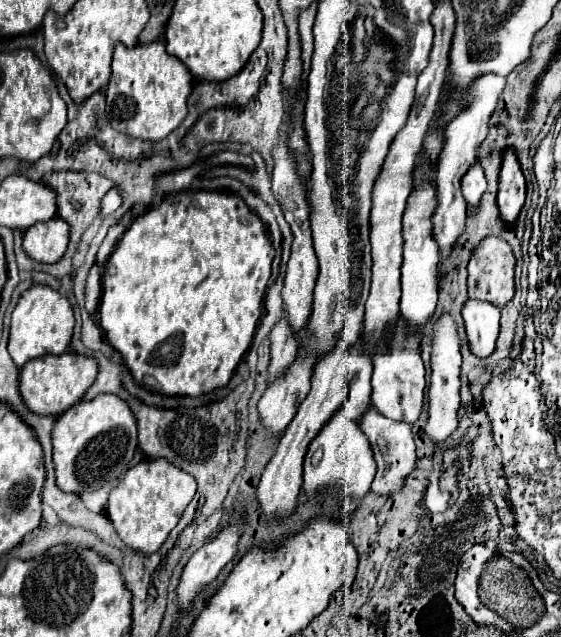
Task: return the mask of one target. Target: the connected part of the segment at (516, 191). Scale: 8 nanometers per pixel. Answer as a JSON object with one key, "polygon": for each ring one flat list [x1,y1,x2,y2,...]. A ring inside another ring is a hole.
{"polygon":[[506,152,502,158,500,168,500,188,498,188,498,210,502,222,512,228,526,198,526,182,520,170,520,164,516,160,514,152]]}

